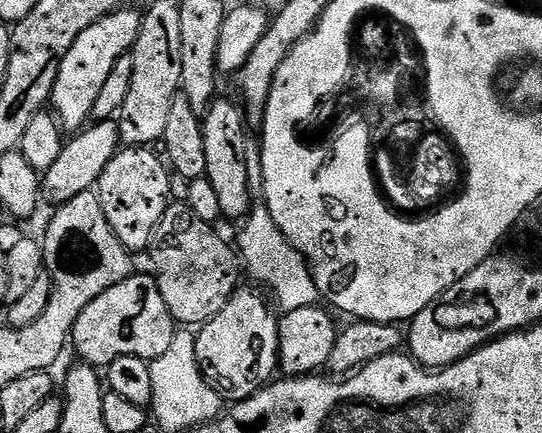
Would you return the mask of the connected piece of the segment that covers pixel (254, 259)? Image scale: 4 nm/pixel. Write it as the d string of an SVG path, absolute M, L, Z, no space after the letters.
M264 205L251 206L249 215L239 227L242 228L238 231L236 251L240 256L240 263L245 274L247 271L255 279L255 281L253 280L255 284L263 283L263 285L258 285L263 288L271 287L275 297L282 302L283 312L299 311L305 307L315 306L319 302L318 282L314 279L310 264L284 237L284 233L276 225L276 221L267 207Z

